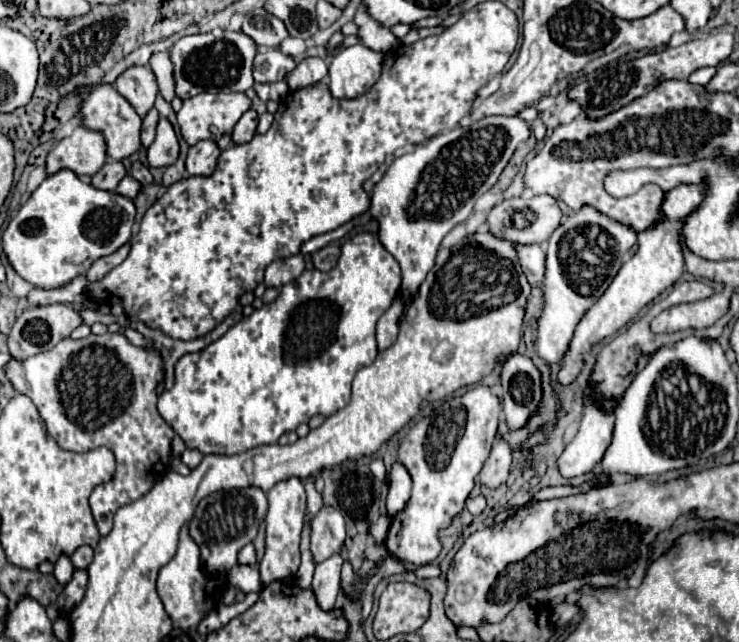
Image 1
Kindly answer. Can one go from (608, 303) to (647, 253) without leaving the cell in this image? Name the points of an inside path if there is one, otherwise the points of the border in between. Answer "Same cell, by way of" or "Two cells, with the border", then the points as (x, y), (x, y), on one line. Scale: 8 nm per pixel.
Same cell, by way of (638, 284)

